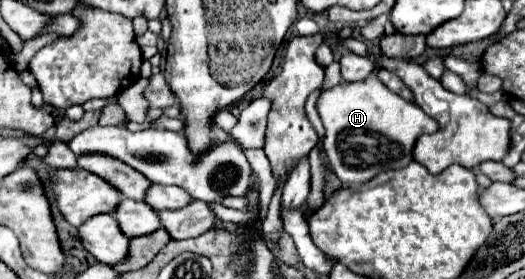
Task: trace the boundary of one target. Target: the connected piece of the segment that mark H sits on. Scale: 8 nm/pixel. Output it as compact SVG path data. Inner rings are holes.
M376 70L360 82L352 82L352 84L350 82L340 82L338 86L324 90L320 94L318 102L316 102L316 110L322 118L324 128L326 128L324 150L328 154L330 168L336 172L338 180L346 186L364 184L382 170L400 170L400 168L404 168L406 164L412 162L412 148L414 148L416 138L420 134L426 134L426 132L432 134L432 132L438 130L438 122L434 118L430 118L420 106L400 98L398 94L392 94L380 82L380 78L376 78Z

